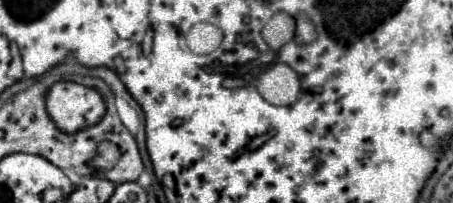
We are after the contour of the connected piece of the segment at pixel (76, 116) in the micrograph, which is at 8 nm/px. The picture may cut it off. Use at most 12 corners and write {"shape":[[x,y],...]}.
{"shape":[[56,81],[44,99],[62,133],[96,125],[106,111],[98,91]]}

